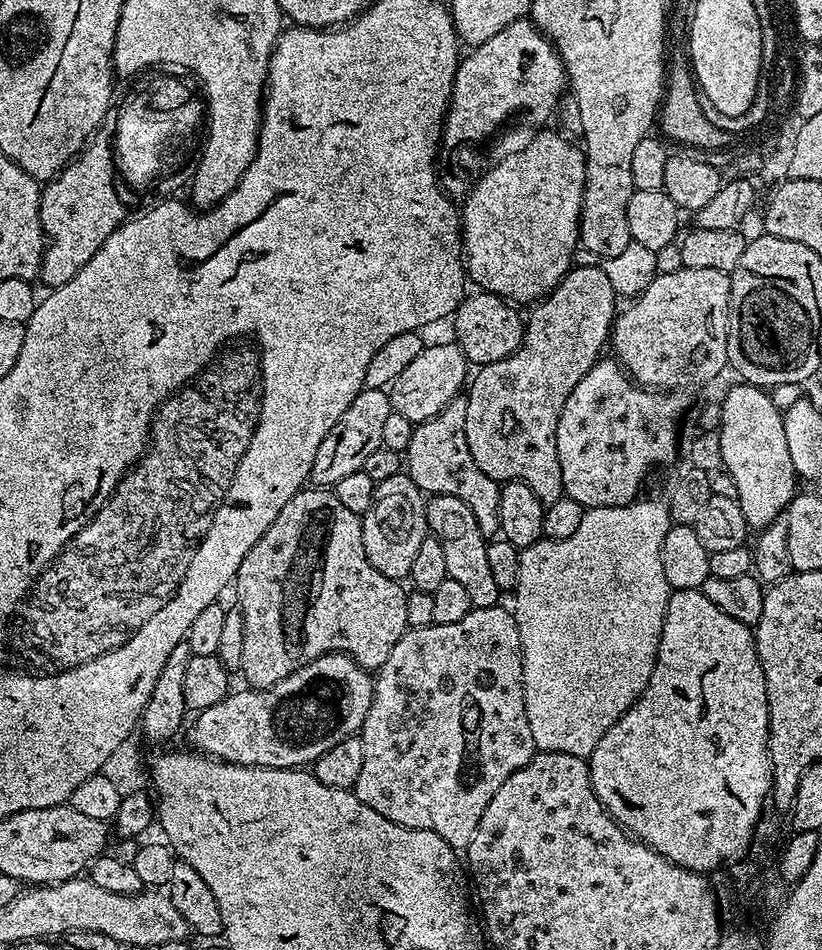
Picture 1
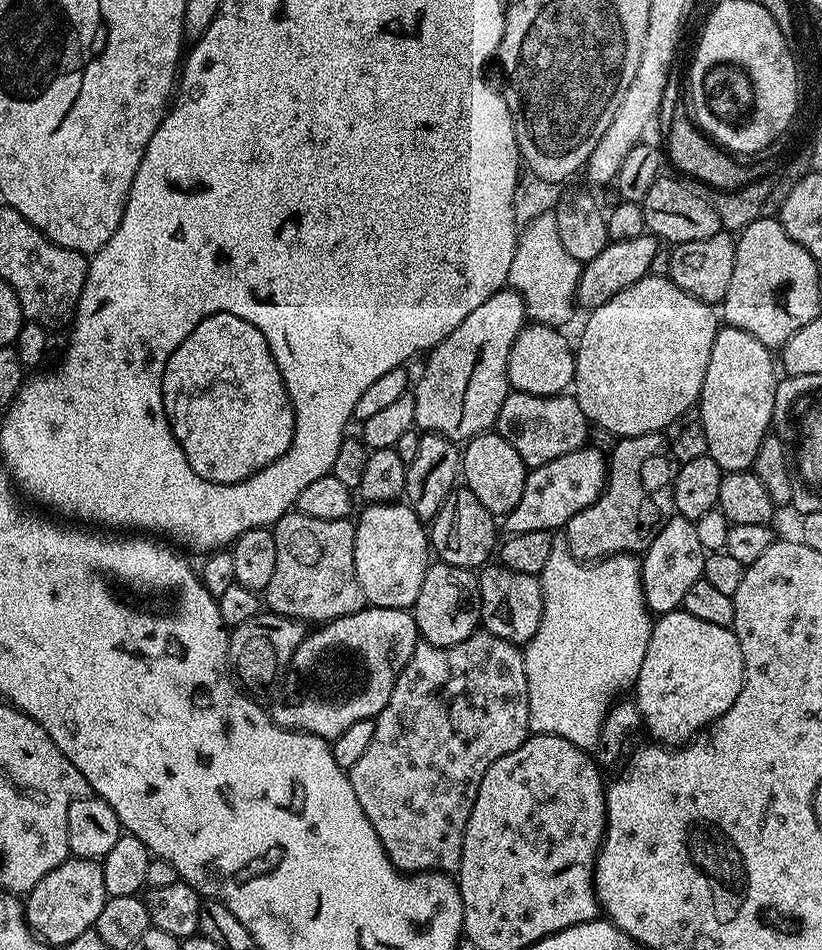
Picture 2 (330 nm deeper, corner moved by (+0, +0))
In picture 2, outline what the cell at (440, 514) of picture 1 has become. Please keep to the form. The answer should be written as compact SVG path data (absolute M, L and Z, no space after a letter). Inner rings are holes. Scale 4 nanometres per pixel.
M503 566L492 567L485 567L478 576L480 581L480 622L483 631L494 634L511 644L523 646L528 643L530 638L534 638L534 634L538 630L538 622L542 622L540 577L518 574Z

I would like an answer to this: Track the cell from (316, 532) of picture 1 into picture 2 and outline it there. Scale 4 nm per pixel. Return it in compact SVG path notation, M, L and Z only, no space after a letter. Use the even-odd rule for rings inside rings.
M293 510L274 525L272 533L276 547L274 578L270 578L270 586L262 594L267 611L301 622L313 620L313 625L320 626L365 607L354 570L356 526L351 519L326 522Z

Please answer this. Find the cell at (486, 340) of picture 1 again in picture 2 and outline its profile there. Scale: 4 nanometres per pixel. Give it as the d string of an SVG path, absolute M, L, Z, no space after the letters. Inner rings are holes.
M525 323L524 329L514 338L508 359L508 383L511 391L535 396L559 396L573 387L576 379L576 354L568 345L565 333L548 324Z

